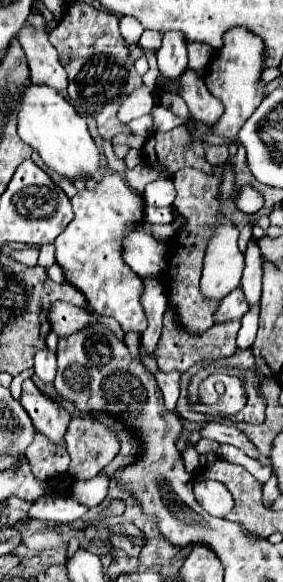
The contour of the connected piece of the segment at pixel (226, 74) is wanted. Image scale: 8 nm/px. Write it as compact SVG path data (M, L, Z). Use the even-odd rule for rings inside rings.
M243 28L229 30L225 34L225 46L219 50L219 56L211 60L211 64L205 72L205 84L209 86L211 94L223 102L225 112L213 128L209 128L201 122L195 122L197 130L207 132L207 134L221 134L221 136L235 140L241 126L247 122L247 118L255 112L255 108L263 100L261 98L263 86L259 84L261 72L263 72L263 42L249 30L243 30Z

